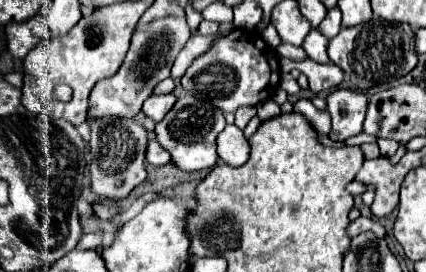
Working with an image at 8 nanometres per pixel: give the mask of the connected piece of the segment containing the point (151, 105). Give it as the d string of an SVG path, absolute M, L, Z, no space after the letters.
M164 94L164 96L148 96L148 100L144 102L142 106L142 112L146 116L150 116L154 122L160 122L168 112L170 108L176 104L176 96L174 94Z

